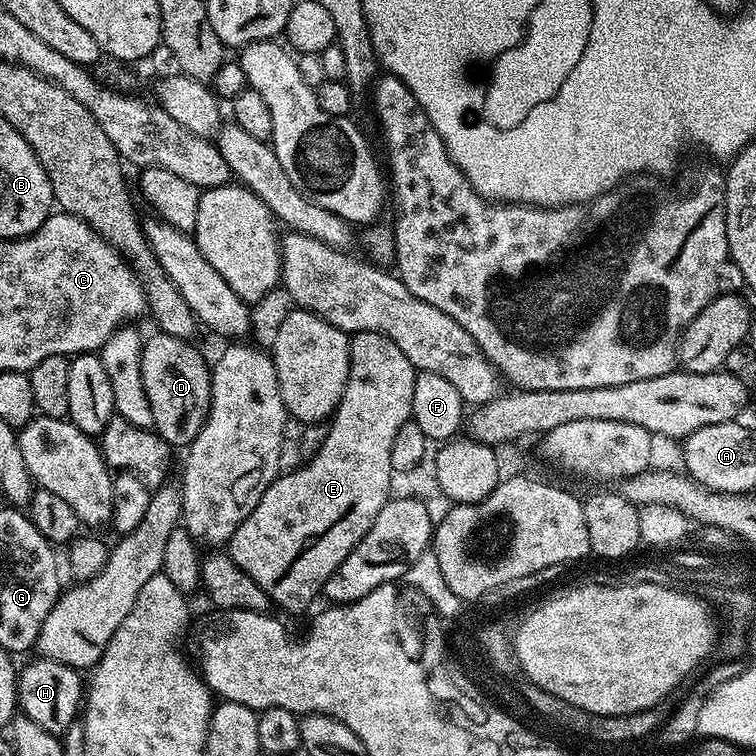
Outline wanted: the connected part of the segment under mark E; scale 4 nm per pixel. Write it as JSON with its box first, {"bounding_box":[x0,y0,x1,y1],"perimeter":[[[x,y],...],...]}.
{"bounding_box":[226,332,417,612],"perimeter":[[[357,332],[350,340],[350,374],[346,390],[329,423],[329,433],[322,448],[312,460],[301,463],[293,472],[285,471],[277,476],[262,494],[258,506],[244,519],[242,526],[228,541],[226,548],[232,561],[239,566],[262,590],[269,601],[288,612],[304,612],[324,591],[326,578],[338,570],[338,566],[358,546],[358,542],[370,530],[378,510],[390,498],[394,473],[390,466],[390,446],[398,430],[412,419],[414,378],[417,371],[394,346],[394,342],[378,332]]]}

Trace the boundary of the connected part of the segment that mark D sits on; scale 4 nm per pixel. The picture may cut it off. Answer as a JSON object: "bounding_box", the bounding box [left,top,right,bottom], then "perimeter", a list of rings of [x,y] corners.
{"bounding_box":[142,331,212,446],"perimeter":[[[161,331],[155,335],[145,339],[142,350],[142,386],[146,386],[146,399],[150,401],[150,410],[154,413],[152,428],[167,444],[187,446],[202,430],[212,405],[212,369],[209,361],[204,361],[203,354],[195,348],[195,343],[179,340]]]}

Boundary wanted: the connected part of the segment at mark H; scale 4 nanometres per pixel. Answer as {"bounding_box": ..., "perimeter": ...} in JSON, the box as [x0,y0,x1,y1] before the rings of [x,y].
{"bounding_box":[16,658,86,737],"perimeter":[[[35,658],[19,669],[16,678],[16,703],[19,711],[30,722],[38,722],[42,730],[63,737],[77,723],[86,699],[86,680],[75,672],[71,663],[63,660]]]}

